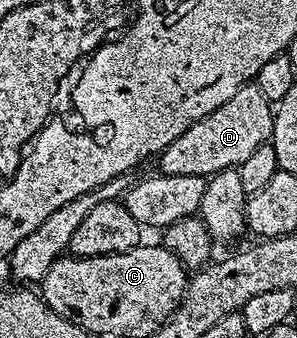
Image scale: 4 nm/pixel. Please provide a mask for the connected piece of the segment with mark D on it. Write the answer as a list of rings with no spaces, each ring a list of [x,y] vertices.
[[[256,83],[243,85],[235,98],[223,102],[211,114],[195,122],[179,139],[159,153],[160,175],[191,174],[210,178],[226,168],[236,169],[273,135],[274,105],[257,89]]]

